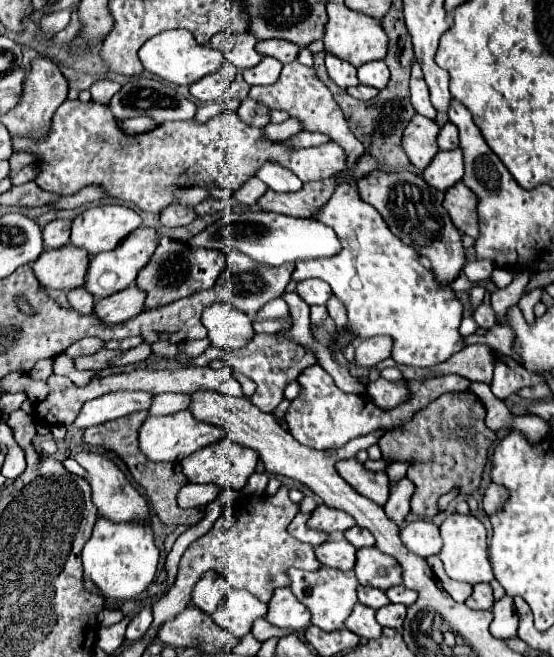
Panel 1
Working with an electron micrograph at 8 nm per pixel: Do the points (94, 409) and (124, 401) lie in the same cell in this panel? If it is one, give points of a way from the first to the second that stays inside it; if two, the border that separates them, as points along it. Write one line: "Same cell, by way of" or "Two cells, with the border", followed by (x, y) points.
Same cell, by way of (109, 405)

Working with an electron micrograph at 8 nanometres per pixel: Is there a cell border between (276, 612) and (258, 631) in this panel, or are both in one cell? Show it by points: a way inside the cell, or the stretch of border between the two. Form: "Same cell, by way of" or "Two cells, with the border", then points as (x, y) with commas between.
Two cells, with the border (265, 617), (265, 620), (267, 620), (267, 622), (270, 622), (273, 626), (277, 626), (277, 628), (282, 628), (283, 630), (288, 630), (291, 632)

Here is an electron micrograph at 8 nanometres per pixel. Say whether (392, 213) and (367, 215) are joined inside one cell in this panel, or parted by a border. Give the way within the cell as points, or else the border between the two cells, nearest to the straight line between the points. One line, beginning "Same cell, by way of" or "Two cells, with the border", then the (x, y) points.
Two cells, with the border (356, 185), (360, 197), (367, 204), (375, 207), (375, 210), (381, 214), (383, 220), (387, 223), (389, 230), (401, 242), (413, 247)

